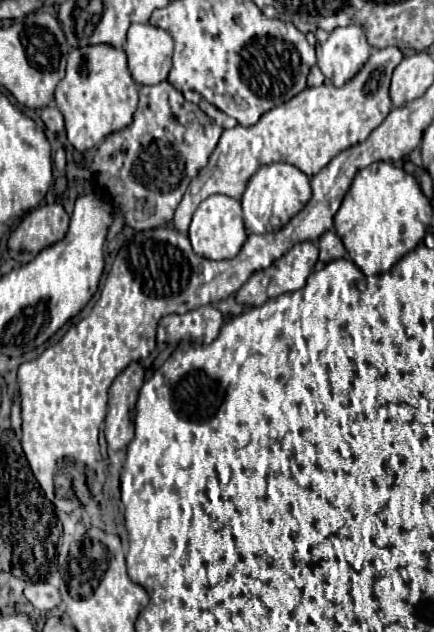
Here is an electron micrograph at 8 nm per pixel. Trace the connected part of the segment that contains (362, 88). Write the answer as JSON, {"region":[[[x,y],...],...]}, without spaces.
{"region":[[[398,48],[372,50],[364,68],[342,88],[336,88],[330,80],[324,80],[318,88],[304,88],[292,100],[266,112],[254,126],[234,126],[224,130],[216,150],[210,156],[206,168],[190,182],[180,206],[174,214],[174,226],[186,234],[194,210],[202,200],[212,194],[226,194],[240,198],[246,190],[250,176],[264,164],[290,162],[298,166],[306,176],[318,174],[336,154],[366,140],[370,132],[384,122],[392,110],[390,102],[390,78],[404,52]]]}

